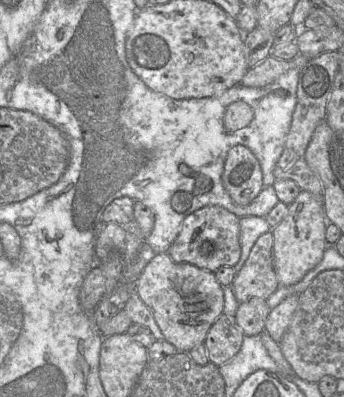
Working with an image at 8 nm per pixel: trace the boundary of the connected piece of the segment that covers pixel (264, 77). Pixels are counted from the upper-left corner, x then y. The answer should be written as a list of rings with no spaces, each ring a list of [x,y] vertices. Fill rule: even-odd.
[[[299,54],[292,60],[280,60],[273,56],[249,68],[240,84],[246,87],[261,88],[276,81],[283,73],[292,68],[303,68],[312,58]]]

